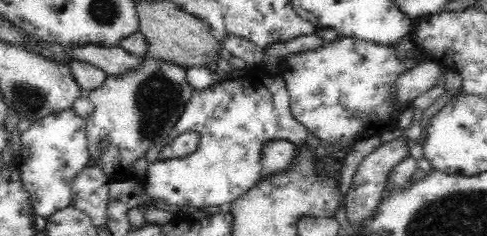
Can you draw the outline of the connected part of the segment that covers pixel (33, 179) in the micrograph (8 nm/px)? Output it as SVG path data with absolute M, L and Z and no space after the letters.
M69 109L42 118L17 136L18 170L21 172L22 187L30 193L36 215L50 216L53 212L70 206L72 182L88 167L90 159L86 147L86 126L87 120Z

